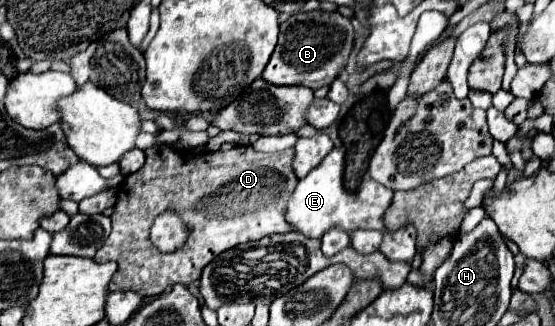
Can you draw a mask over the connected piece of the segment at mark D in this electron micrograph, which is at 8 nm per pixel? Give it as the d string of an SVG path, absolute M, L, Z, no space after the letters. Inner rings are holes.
M165 143L145 149L145 165L143 165L139 171L127 175L127 179L123 179L123 185L119 185L119 189L117 189L117 203L115 203L115 207L113 207L115 213L111 215L113 231L111 231L111 235L105 239L105 243L103 243L103 247L97 251L97 255L93 257L97 263L115 261L115 263L119 265L119 269L117 269L115 275L111 277L113 281L109 283L109 291L135 291L135 293L139 293L141 297L157 297L157 295L161 295L161 293L165 291L165 287L171 287L171 285L175 285L175 283L189 285L189 283L197 281L197 279L201 277L203 267L205 267L211 259L215 259L219 253L223 253L223 251L227 251L227 249L231 249L231 247L237 247L237 245L241 245L241 243L259 241L261 237L267 237L267 235L273 235L273 233L287 233L287 231L291 231L291 225L287 225L287 221L285 221L285 205L287 205L291 193L295 191L295 185L297 185L297 177L295 177L295 173L293 173L291 161L293 161L293 149L285 149L285 151L277 151L277 153L259 153L259 151L255 151L251 145L237 145L237 147L229 149L229 151L215 151L215 153L205 151L205 153L201 153L199 157L197 157L197 155L191 155L191 153L175 153L175 149L173 149L171 145L165 145ZM169 209L175 211L175 213L179 213L179 217L183 217L183 223L189 227L189 237L187 237L187 241L185 241L183 247L179 247L179 249L175 249L175 251L171 251L171 253L161 253L161 251L151 243L151 239L149 239L149 229L151 229L155 217L157 217L159 213L163 213L163 211L169 211Z

